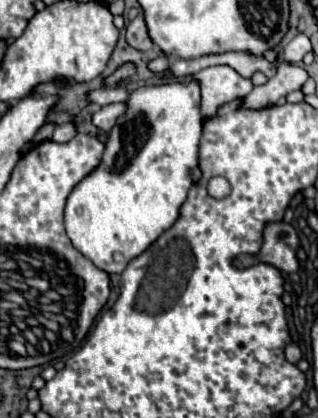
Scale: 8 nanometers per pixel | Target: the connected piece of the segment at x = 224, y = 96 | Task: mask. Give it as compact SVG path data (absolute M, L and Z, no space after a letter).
M209 67L193 75L193 81L201 85L201 115L203 119L213 117L221 105L227 105L239 97L251 93L251 79L241 77L231 67Z

